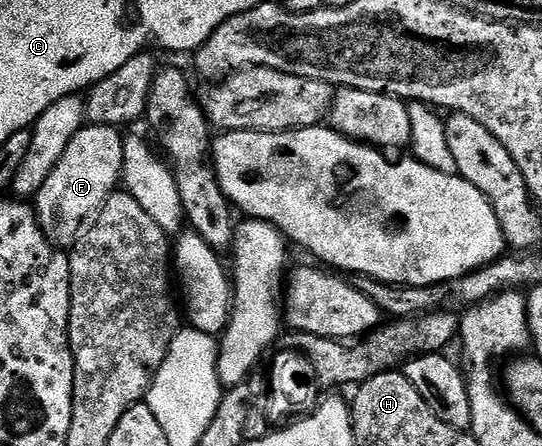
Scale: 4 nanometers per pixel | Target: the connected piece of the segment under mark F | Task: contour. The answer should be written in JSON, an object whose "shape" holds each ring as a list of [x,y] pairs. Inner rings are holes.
{"shape":[[[85,124],[70,139],[62,159],[50,171],[50,179],[34,198],[40,230],[57,247],[71,247],[80,240],[86,226],[99,213],[111,193],[117,192],[124,172],[125,134],[114,125]]]}

